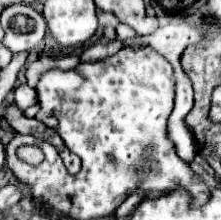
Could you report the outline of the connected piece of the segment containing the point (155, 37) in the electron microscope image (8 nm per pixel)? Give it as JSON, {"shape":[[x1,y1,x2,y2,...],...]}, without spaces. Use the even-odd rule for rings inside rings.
{"shape":[[170,23,160,27,156,33,148,37,136,37,124,41,128,47,138,47,138,45,150,45,154,47,162,57,166,57,172,65,178,65,178,59,188,43,196,43,200,39,200,29,188,27,186,23]]}

